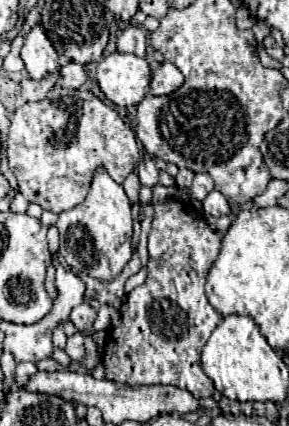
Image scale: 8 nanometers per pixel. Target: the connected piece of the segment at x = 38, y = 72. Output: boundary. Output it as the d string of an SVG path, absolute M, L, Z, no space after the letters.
M36 24L24 38L22 46L22 60L26 64L26 70L30 78L40 80L48 72L52 72L58 66L58 52L54 50L52 42L48 40L44 28Z

